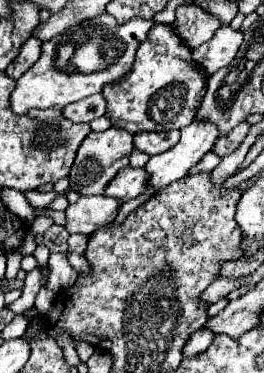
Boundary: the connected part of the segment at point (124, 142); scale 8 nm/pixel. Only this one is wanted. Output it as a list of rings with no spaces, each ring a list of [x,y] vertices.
[[[109,127],[107,131],[91,131],[87,139],[81,143],[75,163],[71,167],[71,189],[81,195],[101,195],[107,183],[115,177],[115,173],[129,165],[129,155],[133,151],[133,135],[119,127]]]

